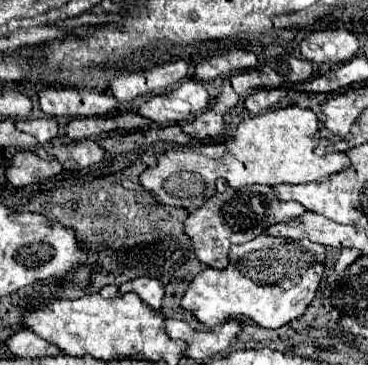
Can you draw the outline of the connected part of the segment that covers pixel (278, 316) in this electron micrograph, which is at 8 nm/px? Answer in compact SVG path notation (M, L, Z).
M261 234L241 246L231 246L229 266L223 270L205 268L197 274L181 300L181 308L191 312L207 328L217 328L233 318L249 318L263 328L281 328L299 318L321 282L325 248L309 240L285 240Z

